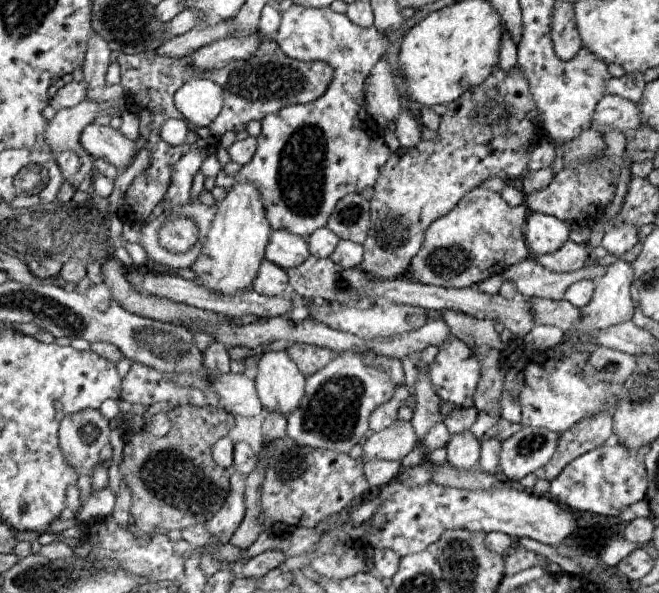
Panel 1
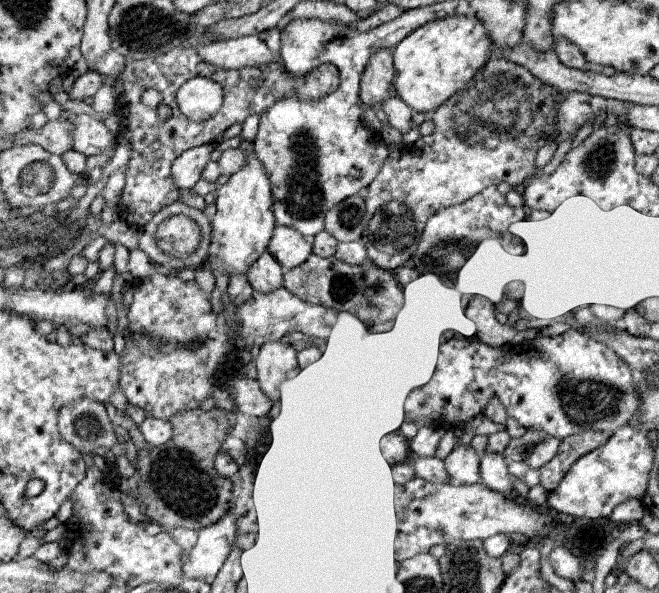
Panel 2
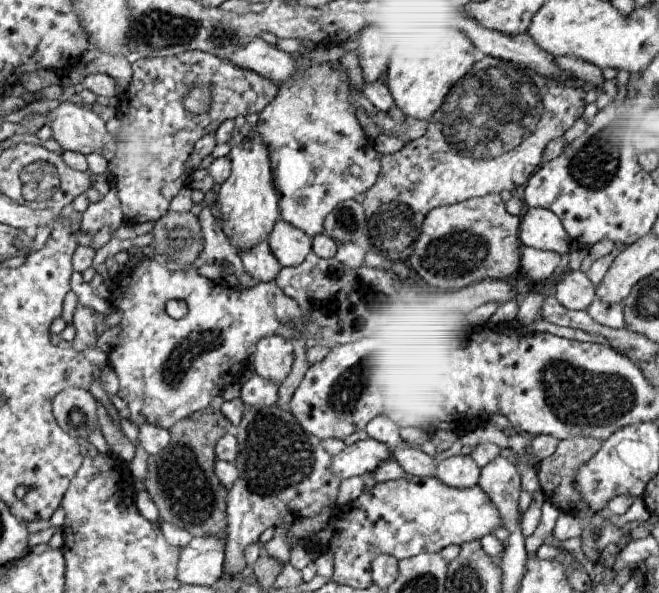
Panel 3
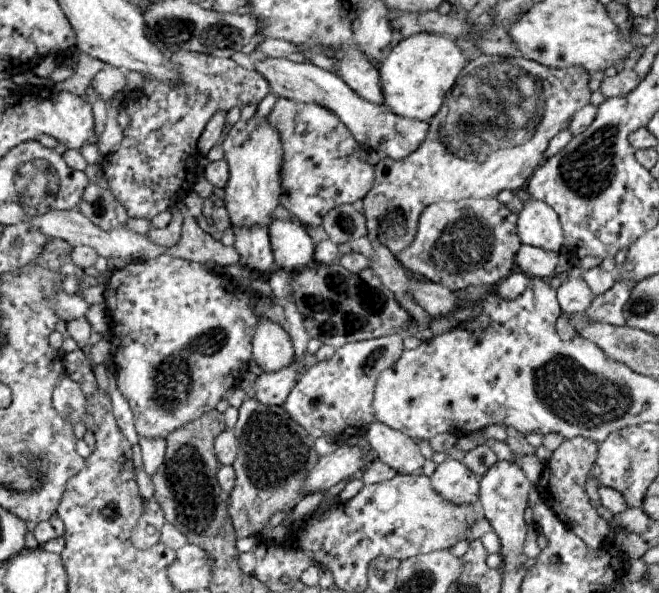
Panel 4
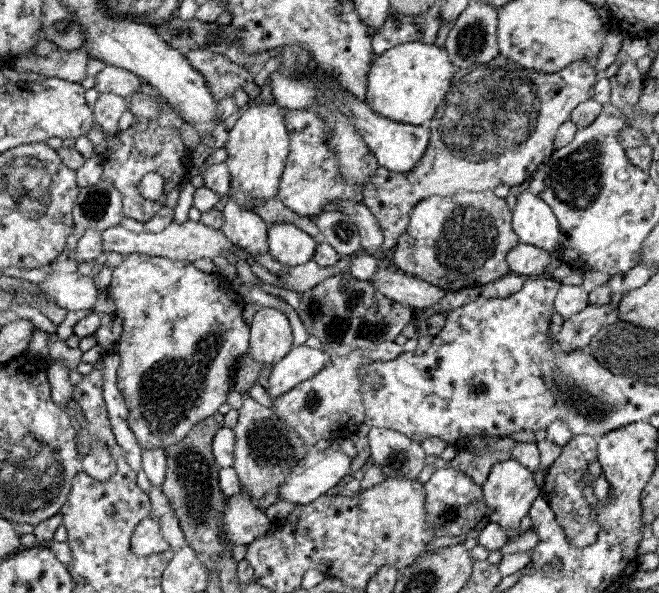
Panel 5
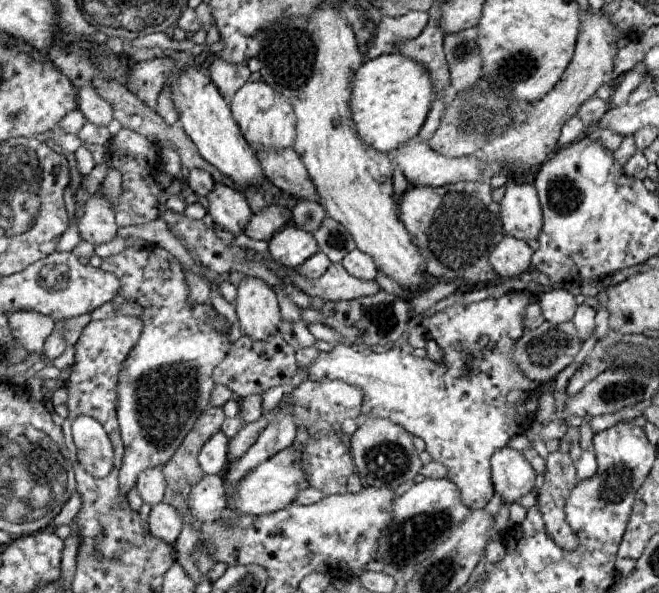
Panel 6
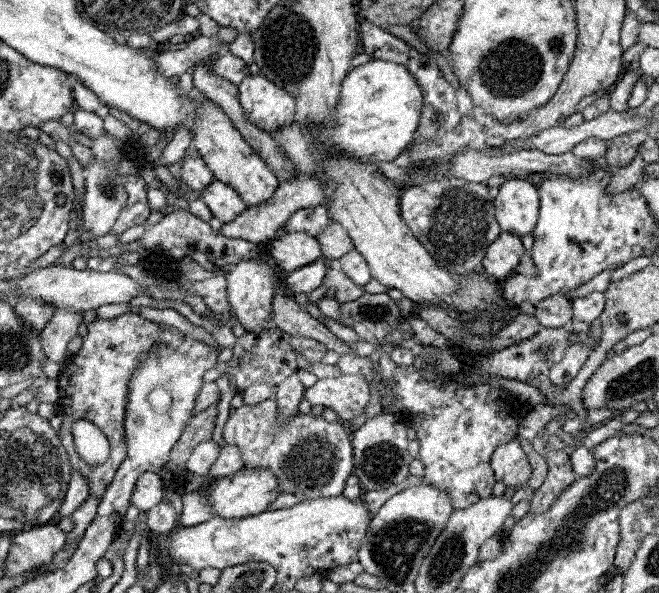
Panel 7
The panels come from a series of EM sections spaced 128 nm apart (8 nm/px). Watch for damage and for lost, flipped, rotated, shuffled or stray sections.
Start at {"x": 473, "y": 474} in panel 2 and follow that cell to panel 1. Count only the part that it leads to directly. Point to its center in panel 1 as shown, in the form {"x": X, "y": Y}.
{"x": 463, "y": 451}

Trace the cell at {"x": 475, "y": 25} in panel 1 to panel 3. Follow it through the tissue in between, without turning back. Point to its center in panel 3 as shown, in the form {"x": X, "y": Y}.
{"x": 426, "y": 64}

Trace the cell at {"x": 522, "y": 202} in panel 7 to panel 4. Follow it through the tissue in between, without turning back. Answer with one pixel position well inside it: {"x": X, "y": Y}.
{"x": 539, "y": 226}

